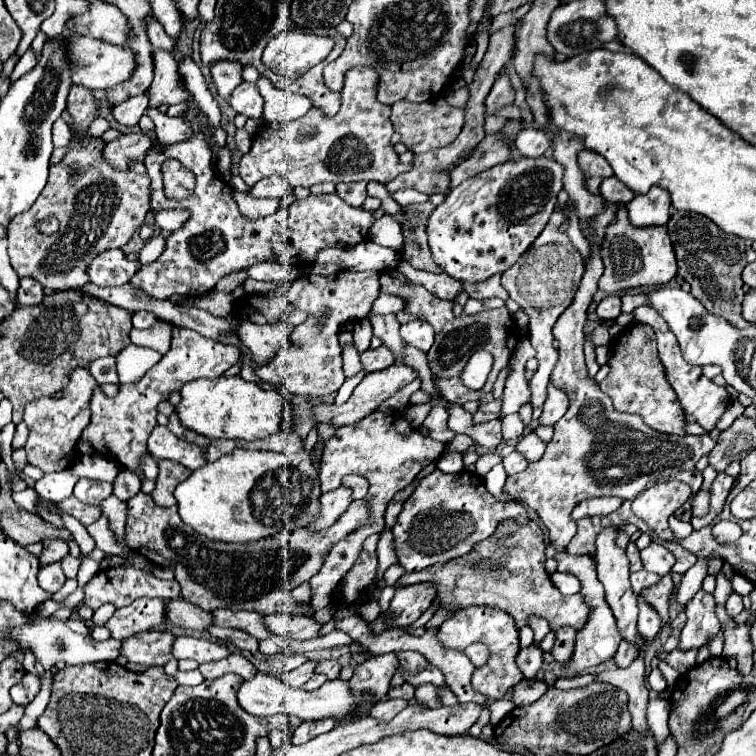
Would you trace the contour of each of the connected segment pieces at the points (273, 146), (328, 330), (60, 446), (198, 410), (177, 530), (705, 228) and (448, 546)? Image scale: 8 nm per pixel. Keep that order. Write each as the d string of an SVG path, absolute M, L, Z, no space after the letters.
M352 67L344 77L342 105L336 117L324 117L320 109L312 107L304 117L288 123L268 123L264 133L256 131L252 149L240 161L240 177L250 187L260 179L272 175L284 177L292 187L312 187L316 183L332 181L378 181L388 183L412 169L412 163L400 163L390 137L390 107L376 101L374 67Z
M339 271L327 277L310 274L300 277L288 285L280 285L268 295L284 295L288 301L296 303L298 309L310 313L308 321L298 325L290 335L290 345L280 345L272 361L260 369L256 375L268 383L288 387L294 395L330 395L344 383L338 329L350 319L364 319L380 293L380 273L378 271Z
M76 369L68 387L64 387L62 399L36 399L34 405L24 407L24 423L30 429L28 441L24 445L28 453L28 463L40 467L42 471L60 471L74 463L74 447L90 423L90 393L96 381L88 369Z
M236 377L194 379L180 389L180 403L174 407L180 423L210 439L244 439L254 441L282 431L284 401L278 391L262 391L258 385Z
M138 493L128 501L128 523L126 523L126 537L130 537L130 549L142 557L146 557L150 563L156 563L158 567L174 567L176 581L182 587L182 597L204 611L214 611L220 607L226 609L244 609L244 611L256 611L256 613L292 613L300 607L310 607L310 605L296 605L288 599L288 591L292 587L310 581L316 571L320 571L320 563L330 553L330 547L338 543L352 527L360 527L364 523L364 501L352 501L348 511L340 515L340 519L318 533L310 533L304 529L294 529L294 527L284 527L272 537L254 541L254 543L222 543L222 541L212 541L208 537L200 537L192 527L184 525L178 509L176 507L156 507L152 503L152 497L146 493Z
M672 211L672 219L668 221L668 233L676 251L678 259L678 275L684 277L692 285L692 295L704 303L704 307L728 319L736 327L748 327L748 323L742 319L742 301L744 301L744 289L742 289L742 269L746 267L746 243L742 237L724 233L718 225L714 225L710 219L698 213L690 211Z
M434 469L434 473L426 475L406 499L402 513L392 527L394 549L400 565L408 573L422 571L470 553L476 543L494 535L498 523L504 519L516 519L520 525L524 525L530 521L530 515L518 501L500 503L484 487L484 481L476 473L462 471L456 475L446 475L440 469Z

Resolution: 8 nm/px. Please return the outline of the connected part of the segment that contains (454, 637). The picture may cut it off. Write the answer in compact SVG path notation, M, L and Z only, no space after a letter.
M478 605L478 607L466 607L458 611L452 619L440 625L438 639L446 649L464 651L470 643L484 643L490 649L490 659L486 661L484 667L474 671L474 679L472 679L472 687L482 695L486 695L488 699L494 699L494 701L502 699L508 693L508 689L512 689L524 677L516 665L520 647L518 647L518 629L514 625L514 619L496 607Z

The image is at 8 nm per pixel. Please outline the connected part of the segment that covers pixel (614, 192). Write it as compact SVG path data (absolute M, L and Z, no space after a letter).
M608 177L602 181L600 195L606 203L622 203L622 205L634 199L634 193L624 183L620 183L616 177Z

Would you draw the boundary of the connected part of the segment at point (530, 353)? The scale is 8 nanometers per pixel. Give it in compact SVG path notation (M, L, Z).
M524 337L518 343L512 357L512 373L506 379L506 387L504 387L504 399L502 399L502 411L500 411L502 415L518 413L522 405L530 403L530 387L524 377L524 365L530 357L534 357L534 349L530 341Z

